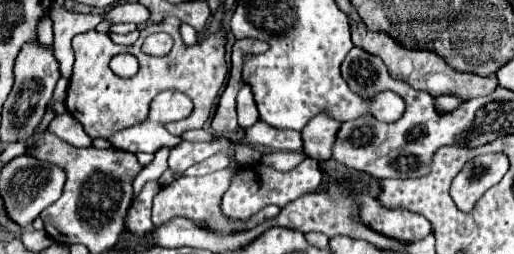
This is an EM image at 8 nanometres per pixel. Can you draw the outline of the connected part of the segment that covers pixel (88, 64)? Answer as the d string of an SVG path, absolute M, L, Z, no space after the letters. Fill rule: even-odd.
M168 17L162 23L152 23L146 25L140 33L140 39L134 45L116 45L112 43L112 39L106 33L98 33L98 31L86 31L80 33L72 39L72 47L74 47L74 73L70 77L70 85L68 85L68 93L66 93L66 109L70 115L74 115L84 131L92 137L92 139L110 139L112 133L126 129L126 127L134 127L138 123L142 123L142 119L146 119L148 109L150 109L150 101L166 91L180 91L184 95L188 95L194 103L194 113L182 121L176 123L168 123L168 131L172 135L182 135L184 131L190 129L200 129L208 117L212 115L212 107L216 103L216 97L224 85L228 67L224 61L224 31L218 31L216 35L206 35L202 37L196 45L188 47L184 45L182 37L180 37L180 25L182 21L176 17ZM158 31L166 31L174 37L174 47L168 55L164 57L154 57L154 55L146 55L142 53L142 41ZM118 53L132 53L138 57L140 61L140 69L134 77L130 79L122 79L116 73L112 73L112 69L108 67L110 59ZM114 123L134 123L134 125L116 125Z

